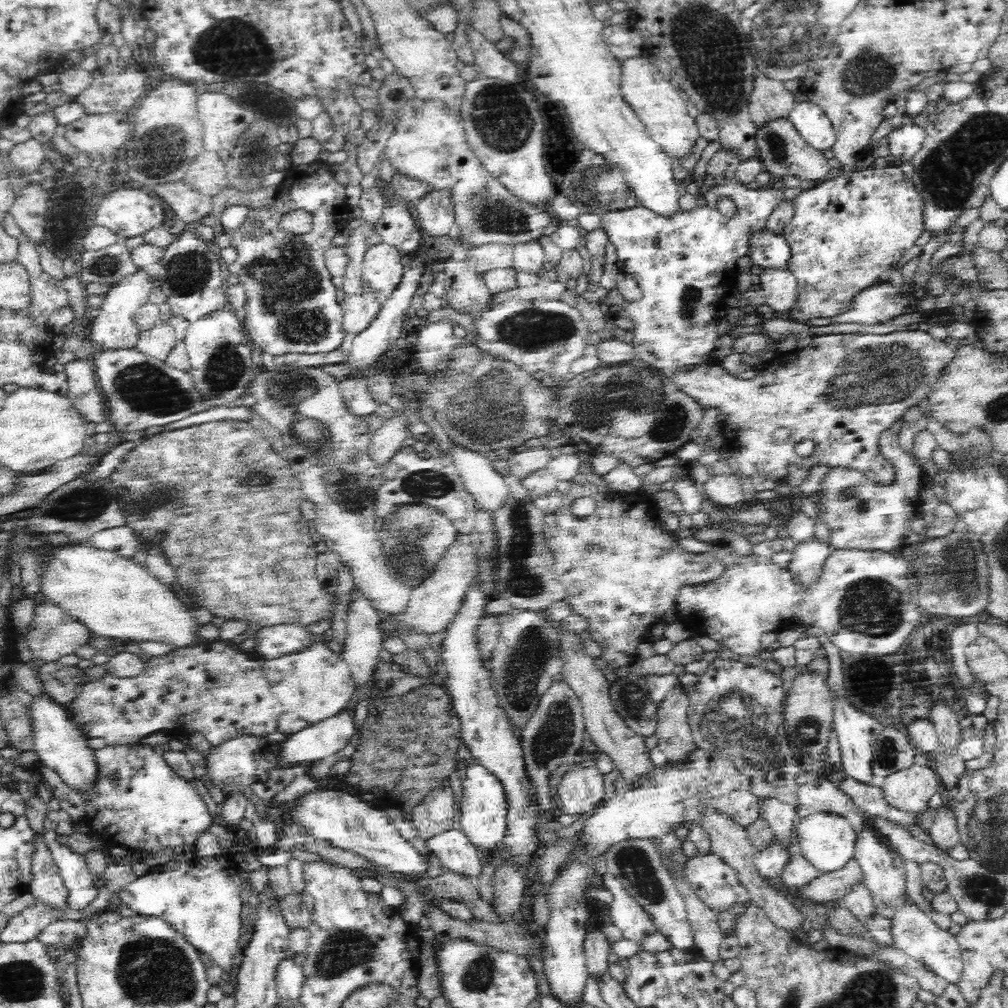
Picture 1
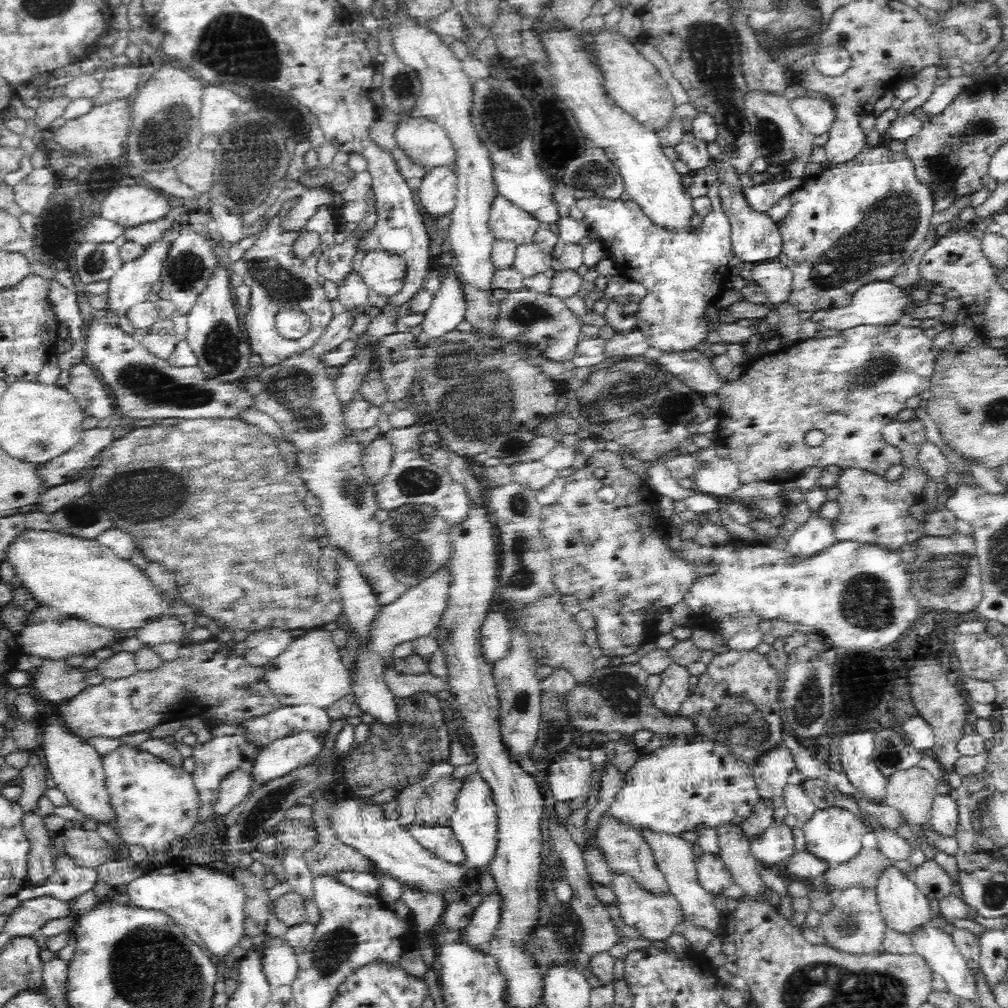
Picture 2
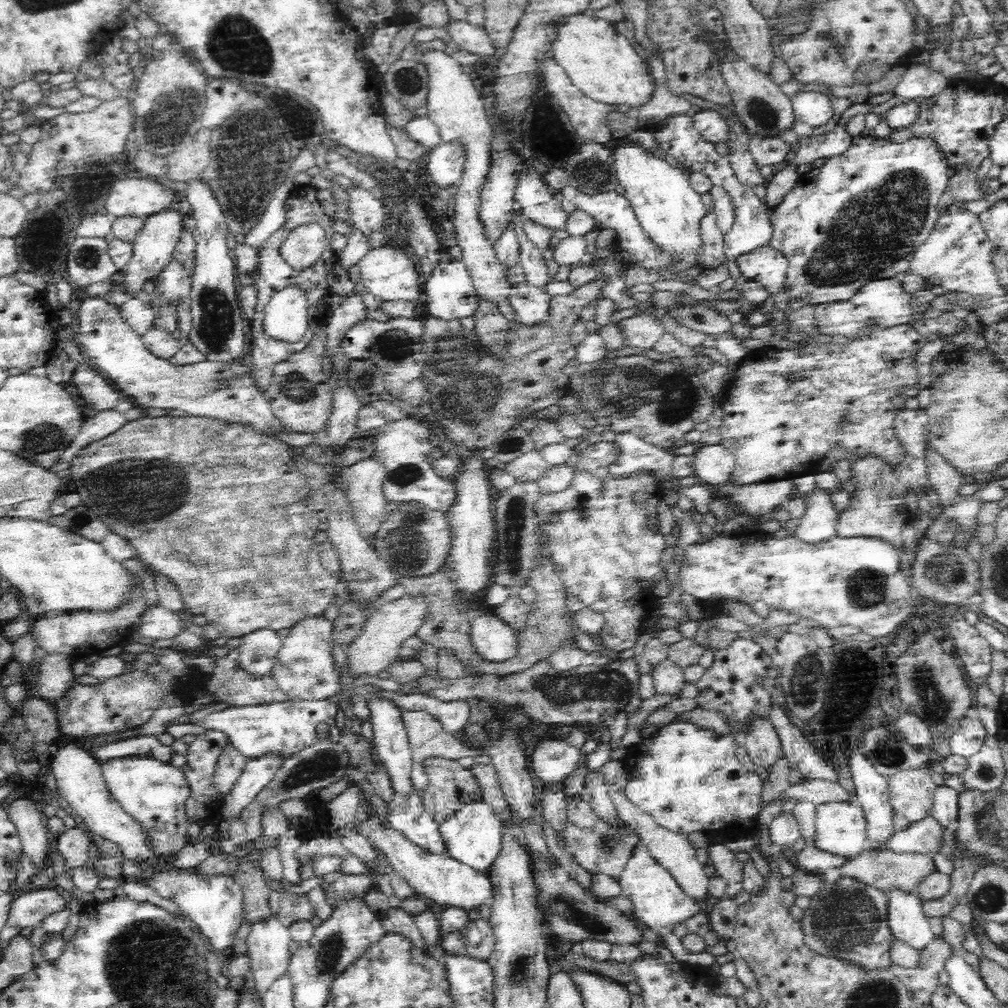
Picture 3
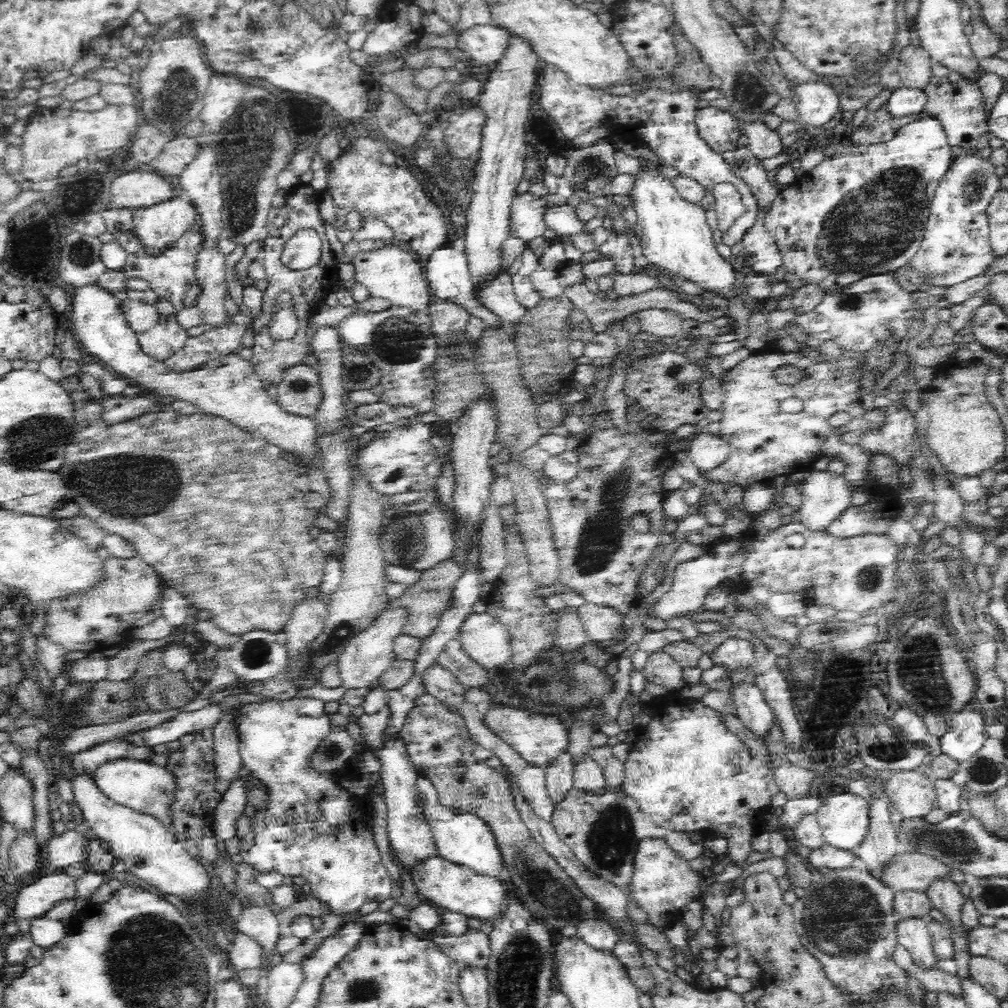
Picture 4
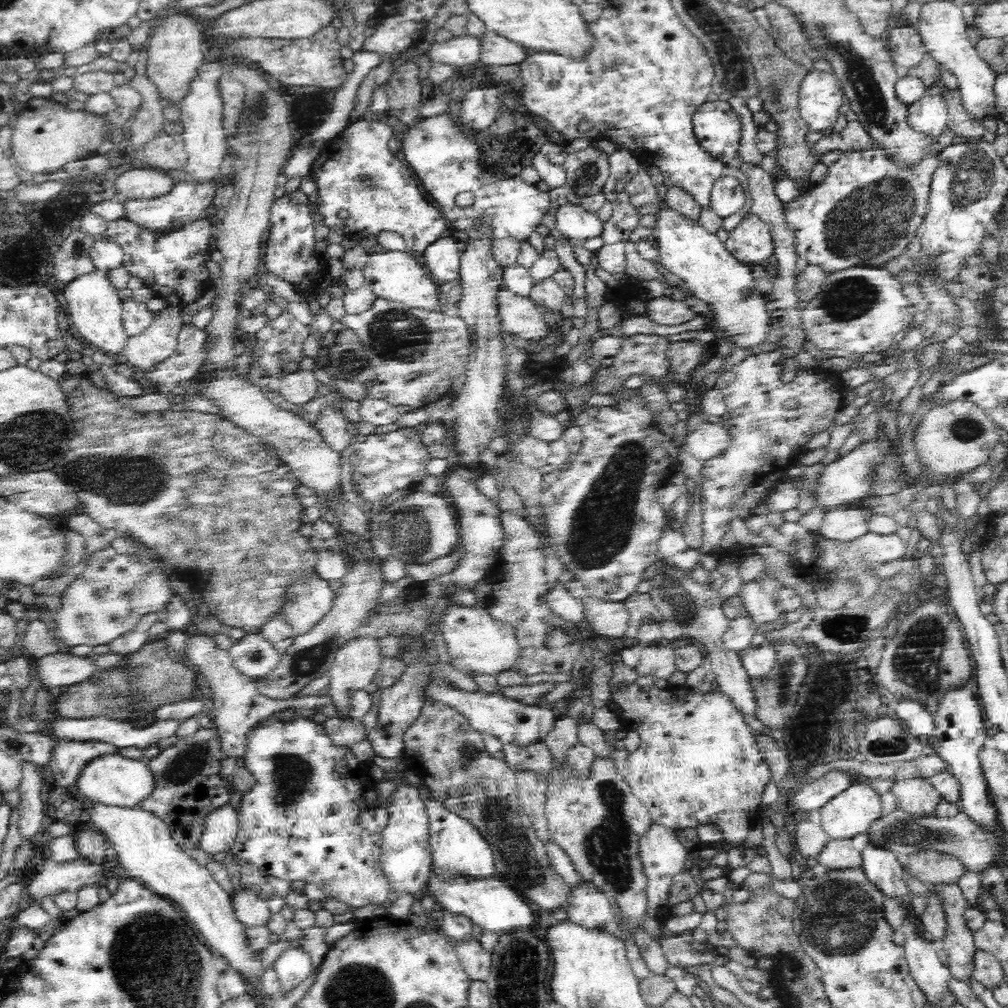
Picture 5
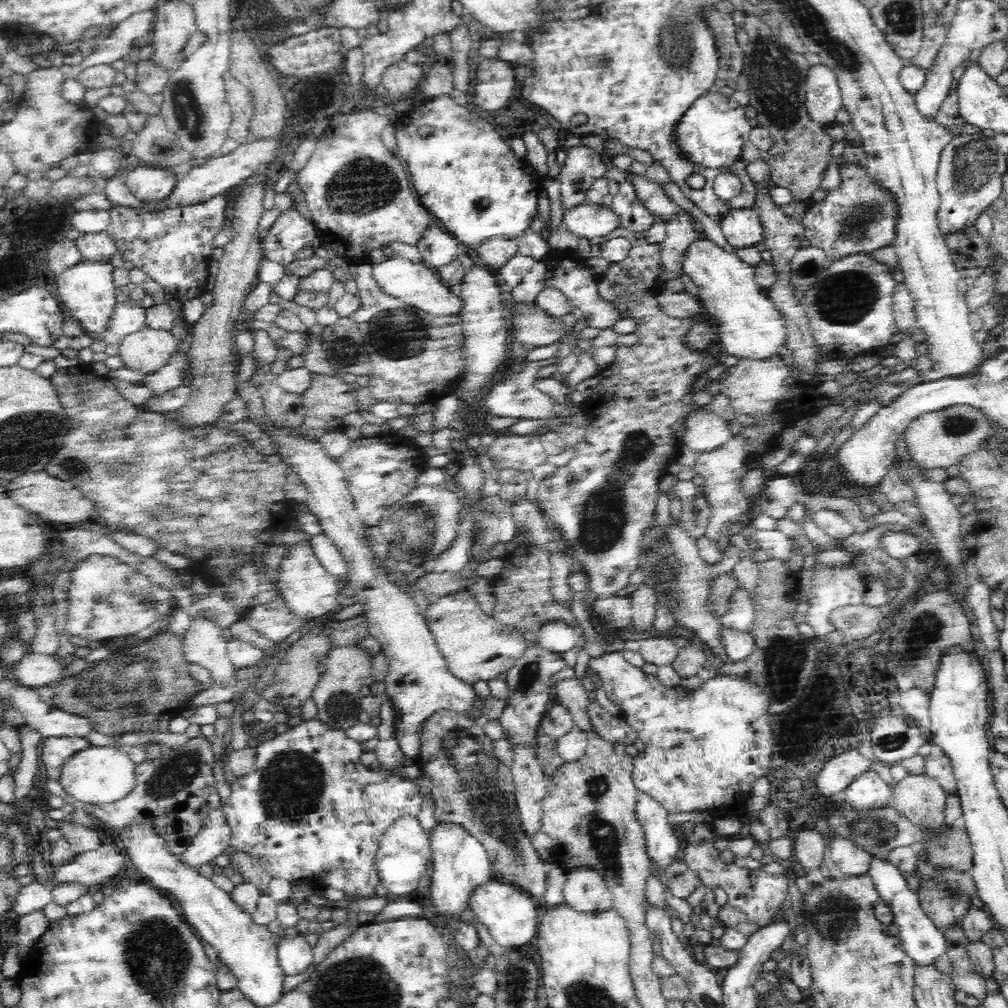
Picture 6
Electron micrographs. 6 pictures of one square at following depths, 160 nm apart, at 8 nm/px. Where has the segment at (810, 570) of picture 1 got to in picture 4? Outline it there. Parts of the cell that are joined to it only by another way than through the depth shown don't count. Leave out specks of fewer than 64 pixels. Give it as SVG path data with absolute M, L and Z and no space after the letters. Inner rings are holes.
M810 469L799 485L802 506L797 512L810 532L827 532L828 526L850 506L852 485L842 475Z

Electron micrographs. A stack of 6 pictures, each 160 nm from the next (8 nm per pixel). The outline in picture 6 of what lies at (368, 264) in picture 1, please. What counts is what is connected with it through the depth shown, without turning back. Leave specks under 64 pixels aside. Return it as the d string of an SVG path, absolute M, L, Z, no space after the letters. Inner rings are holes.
M398 255L384 258L380 263L373 264L373 278L381 292L396 299L401 299L410 307L422 310L434 316L459 316L461 301L458 292L442 285L436 271L422 262L416 263Z

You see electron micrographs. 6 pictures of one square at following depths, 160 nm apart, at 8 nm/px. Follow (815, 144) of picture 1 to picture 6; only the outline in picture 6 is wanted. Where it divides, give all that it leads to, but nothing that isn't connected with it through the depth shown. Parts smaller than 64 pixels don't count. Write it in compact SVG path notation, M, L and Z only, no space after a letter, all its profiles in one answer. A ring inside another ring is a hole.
M823 63L811 66L805 87L805 107L810 120L823 128L835 124L836 112L843 107L835 72Z

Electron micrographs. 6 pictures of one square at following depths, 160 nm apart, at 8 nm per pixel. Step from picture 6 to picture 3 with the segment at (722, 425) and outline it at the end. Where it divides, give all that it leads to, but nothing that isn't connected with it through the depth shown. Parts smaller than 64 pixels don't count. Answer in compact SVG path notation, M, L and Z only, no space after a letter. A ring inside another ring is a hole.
M722 444L704 445L695 452L695 476L709 488L730 483L735 466L735 456Z

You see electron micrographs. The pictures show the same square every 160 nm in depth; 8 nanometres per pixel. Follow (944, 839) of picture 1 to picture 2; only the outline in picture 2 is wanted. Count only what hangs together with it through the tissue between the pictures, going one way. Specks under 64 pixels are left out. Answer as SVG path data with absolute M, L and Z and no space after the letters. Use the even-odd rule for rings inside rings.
M937 795L930 812L928 827L938 835L955 838L959 824L959 811L956 801L950 795Z

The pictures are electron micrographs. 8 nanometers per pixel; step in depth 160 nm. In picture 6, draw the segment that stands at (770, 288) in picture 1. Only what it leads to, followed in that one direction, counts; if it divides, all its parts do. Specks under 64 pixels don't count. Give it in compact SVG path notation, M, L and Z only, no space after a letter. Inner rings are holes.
M733 208L726 216L721 217L720 226L728 244L737 250L756 248L764 240L759 213L754 209Z

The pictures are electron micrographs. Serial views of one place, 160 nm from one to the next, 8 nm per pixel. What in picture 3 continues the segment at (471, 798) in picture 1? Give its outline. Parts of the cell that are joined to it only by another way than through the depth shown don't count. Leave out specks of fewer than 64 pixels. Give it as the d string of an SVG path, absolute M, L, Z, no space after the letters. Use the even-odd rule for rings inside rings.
M476 798L462 806L460 810L447 816L447 820L440 825L441 836L447 845L447 855L466 864L478 872L486 873L502 848L502 824L494 814L494 808Z

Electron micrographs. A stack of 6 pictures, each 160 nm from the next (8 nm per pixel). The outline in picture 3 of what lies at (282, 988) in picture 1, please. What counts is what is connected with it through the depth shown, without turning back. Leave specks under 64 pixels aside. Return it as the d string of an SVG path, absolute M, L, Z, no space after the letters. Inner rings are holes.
M271 916L266 920L260 920L252 924L247 938L247 955L249 957L250 970L253 973L256 989L260 993L260 998L272 986L276 980L280 980L290 966L292 952L290 952L289 927L284 926L276 916Z

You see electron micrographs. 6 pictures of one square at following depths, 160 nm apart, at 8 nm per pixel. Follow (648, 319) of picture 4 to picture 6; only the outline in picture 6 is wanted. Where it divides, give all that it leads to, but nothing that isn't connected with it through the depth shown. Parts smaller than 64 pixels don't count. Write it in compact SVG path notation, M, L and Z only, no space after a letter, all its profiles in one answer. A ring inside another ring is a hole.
M662 289L656 298L660 311L672 319L691 319L692 316L702 312L701 302L697 296L686 292L669 292Z

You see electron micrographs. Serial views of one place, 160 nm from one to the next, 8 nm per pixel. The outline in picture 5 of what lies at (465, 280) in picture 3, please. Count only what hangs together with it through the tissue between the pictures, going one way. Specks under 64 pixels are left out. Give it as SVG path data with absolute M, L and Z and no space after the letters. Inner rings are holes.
M449 234L428 246L419 257L437 286L460 280L461 253Z

